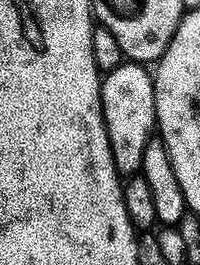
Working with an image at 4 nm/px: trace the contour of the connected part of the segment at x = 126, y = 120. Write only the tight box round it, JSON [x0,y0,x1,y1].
[101,79,157,179]

